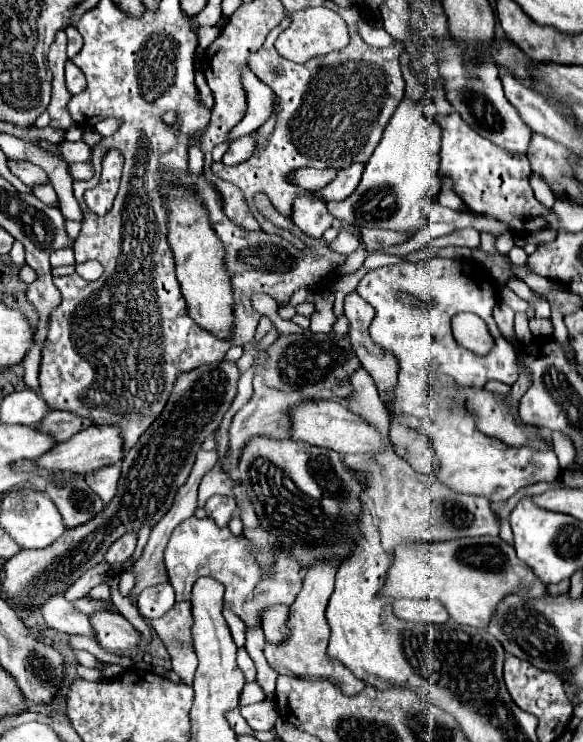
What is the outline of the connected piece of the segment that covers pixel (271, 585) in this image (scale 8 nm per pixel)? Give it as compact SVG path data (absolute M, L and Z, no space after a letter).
M192 515L172 531L172 537L164 549L164 565L178 601L190 601L192 585L198 577L214 577L226 587L224 607L234 611L246 623L246 627L260 627L264 609L272 605L290 607L304 581L302 565L294 557L286 555L280 543L270 543L270 547L274 553L274 565L264 569L256 561L252 541L248 541L244 535L232 535L228 527L220 529L210 517L198 519Z

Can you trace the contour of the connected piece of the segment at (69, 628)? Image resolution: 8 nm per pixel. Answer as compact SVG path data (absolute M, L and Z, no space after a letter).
M54 597L48 599L42 607L40 613L44 615L44 621L48 627L54 631L66 633L66 635L84 635L84 637L94 637L96 631L90 625L90 615L80 613L74 603L66 601L64 597Z

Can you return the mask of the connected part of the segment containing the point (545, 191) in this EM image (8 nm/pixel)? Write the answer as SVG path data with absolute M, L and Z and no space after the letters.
M530 173L530 185L532 185L532 189L534 189L534 193L536 193L536 197L540 199L540 203L546 203L548 207L552 207L554 205L554 195L552 195L552 189L546 185L546 181L544 181L544 177L540 177L538 173Z

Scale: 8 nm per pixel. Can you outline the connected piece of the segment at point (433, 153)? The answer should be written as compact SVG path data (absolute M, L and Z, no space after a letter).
M408 95L396 107L388 121L382 141L364 167L362 179L354 193L338 203L328 203L336 219L344 219L358 227L380 227L392 231L418 233L428 225L430 203L438 197L440 179L440 139L442 129L428 115L432 99L412 101Z

